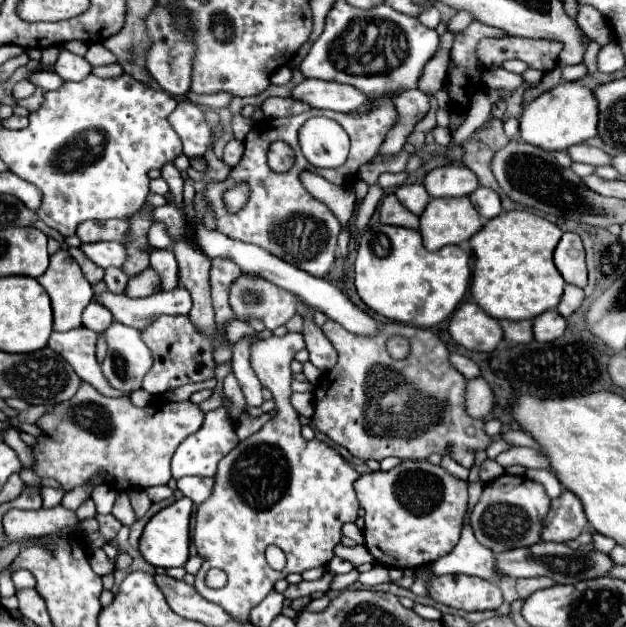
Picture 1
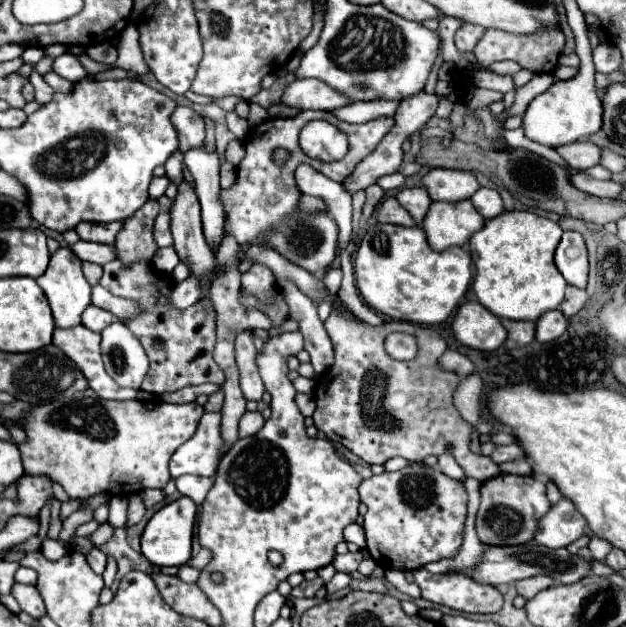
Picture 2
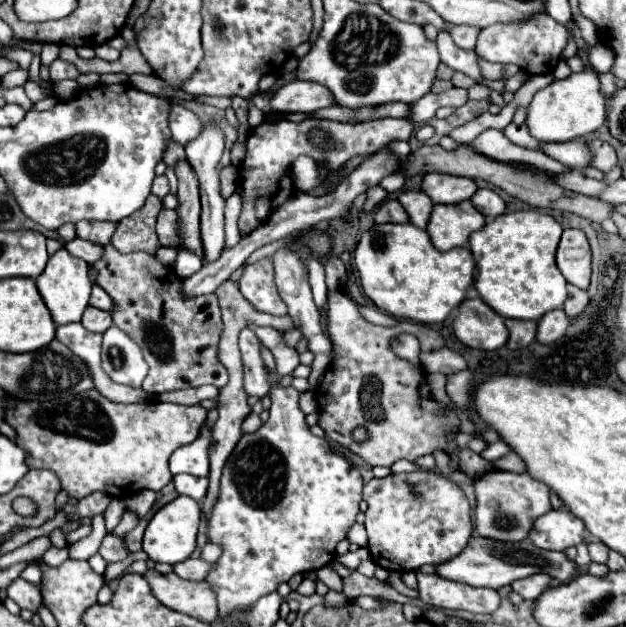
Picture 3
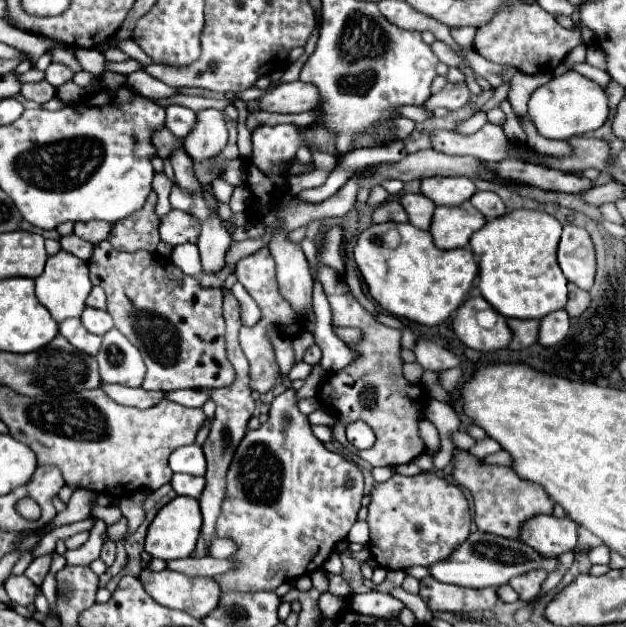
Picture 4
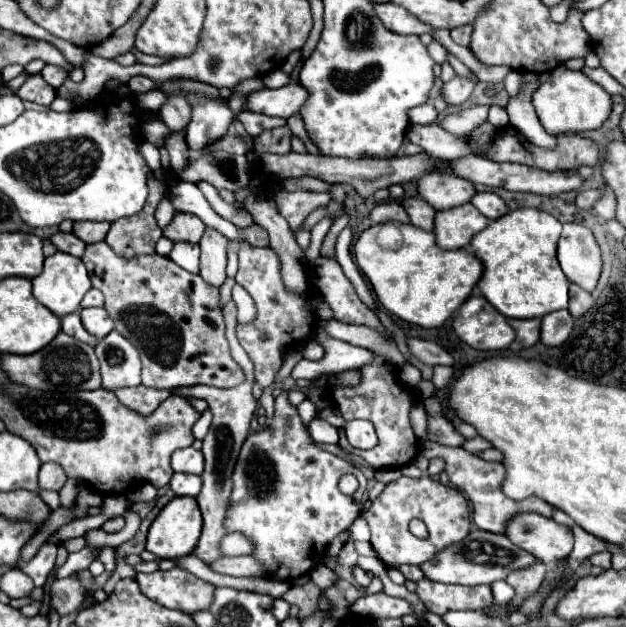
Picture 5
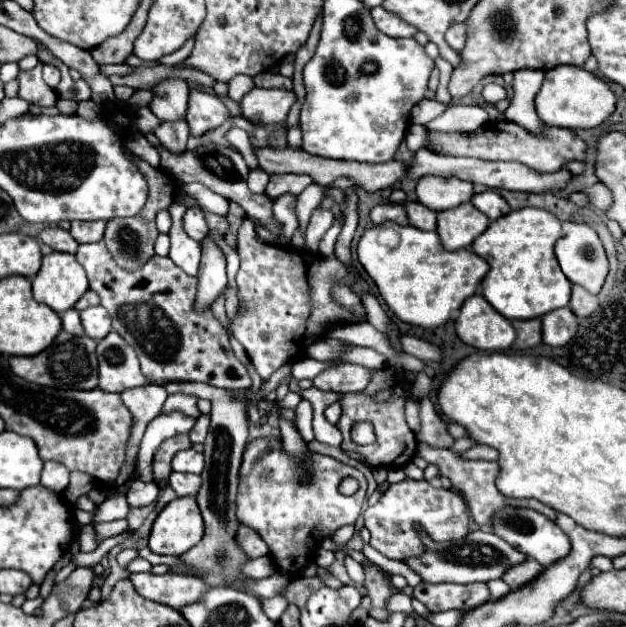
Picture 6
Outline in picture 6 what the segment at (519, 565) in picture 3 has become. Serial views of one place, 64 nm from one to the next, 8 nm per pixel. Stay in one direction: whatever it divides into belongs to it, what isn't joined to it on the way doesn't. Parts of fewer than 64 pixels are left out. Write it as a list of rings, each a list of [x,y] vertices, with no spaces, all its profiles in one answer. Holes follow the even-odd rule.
[[[476,530],[476,532],[470,532],[464,540],[450,540],[450,542],[440,542],[440,544],[426,538],[424,544],[426,544],[424,554],[420,554],[412,560],[404,560],[404,564],[408,564],[416,574],[422,576],[424,582],[430,582],[430,584],[440,584],[440,582],[456,582],[456,584],[488,582],[488,580],[500,578],[510,566],[526,560],[526,556],[522,552],[518,552],[508,542],[500,540],[490,530]]]

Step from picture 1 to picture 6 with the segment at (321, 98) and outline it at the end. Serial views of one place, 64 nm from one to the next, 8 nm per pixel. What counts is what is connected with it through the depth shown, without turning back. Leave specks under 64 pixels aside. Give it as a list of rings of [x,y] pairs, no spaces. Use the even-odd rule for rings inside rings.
[[[252,88],[240,100],[240,116],[258,124],[280,124],[286,120],[290,106],[296,102],[294,92],[286,90],[264,90]]]

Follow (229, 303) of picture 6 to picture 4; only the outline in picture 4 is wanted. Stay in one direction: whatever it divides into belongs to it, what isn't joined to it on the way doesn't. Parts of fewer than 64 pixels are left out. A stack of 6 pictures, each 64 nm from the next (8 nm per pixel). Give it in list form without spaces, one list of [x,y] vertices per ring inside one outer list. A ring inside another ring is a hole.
[[[226,292],[224,294],[224,320],[226,320],[226,348],[228,348],[228,358],[232,360],[234,368],[236,368],[236,382],[228,388],[203,388],[208,394],[210,400],[214,400],[216,404],[216,416],[212,420],[212,426],[210,426],[210,434],[202,446],[204,450],[204,456],[206,456],[206,474],[204,474],[204,480],[206,480],[206,486],[204,486],[204,492],[200,496],[200,510],[202,510],[202,516],[204,516],[204,524],[202,524],[202,538],[206,542],[206,554],[210,552],[210,544],[212,540],[216,538],[216,520],[220,516],[220,504],[224,500],[224,486],[226,486],[226,472],[228,472],[228,464],[232,462],[232,456],[240,444],[240,440],[244,438],[246,430],[248,430],[248,420],[252,418],[254,414],[254,408],[256,408],[256,402],[252,398],[252,390],[248,388],[250,384],[250,376],[248,376],[248,360],[238,344],[238,330],[242,326],[240,322],[240,308],[238,308],[238,300],[232,296],[232,292]]]

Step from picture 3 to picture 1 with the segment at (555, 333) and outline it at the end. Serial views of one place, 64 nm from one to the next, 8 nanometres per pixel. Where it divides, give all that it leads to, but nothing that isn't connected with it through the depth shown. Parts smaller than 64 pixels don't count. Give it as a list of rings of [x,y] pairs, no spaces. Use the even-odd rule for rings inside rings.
[[[548,310],[534,318],[534,338],[538,342],[552,342],[564,334],[566,320],[556,312]]]

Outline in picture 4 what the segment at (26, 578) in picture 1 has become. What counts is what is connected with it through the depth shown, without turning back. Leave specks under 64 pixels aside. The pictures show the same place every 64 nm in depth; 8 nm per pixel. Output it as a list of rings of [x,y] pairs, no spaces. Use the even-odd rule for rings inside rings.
[[[52,552],[50,554],[44,554],[40,558],[34,558],[32,564],[25,570],[24,575],[30,578],[36,586],[40,586],[44,582],[44,576],[50,570],[50,564],[52,564]]]

